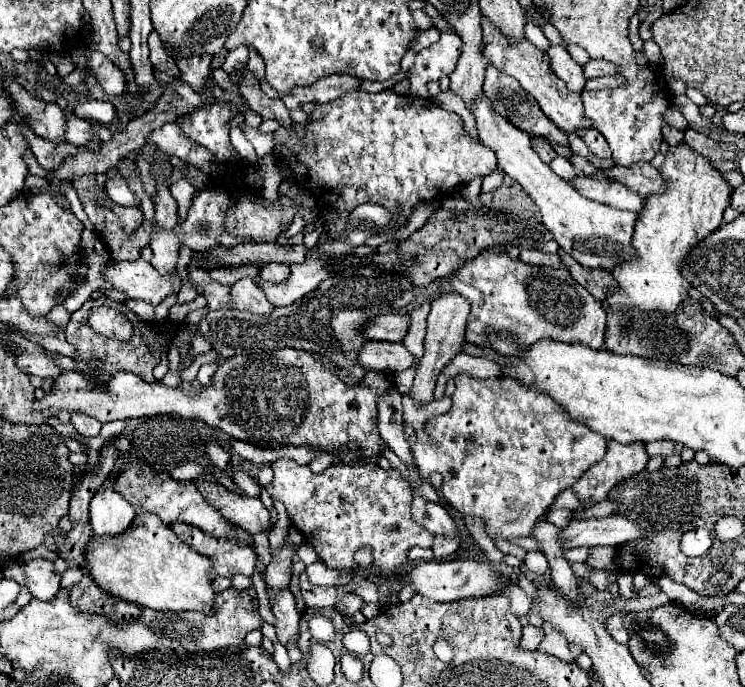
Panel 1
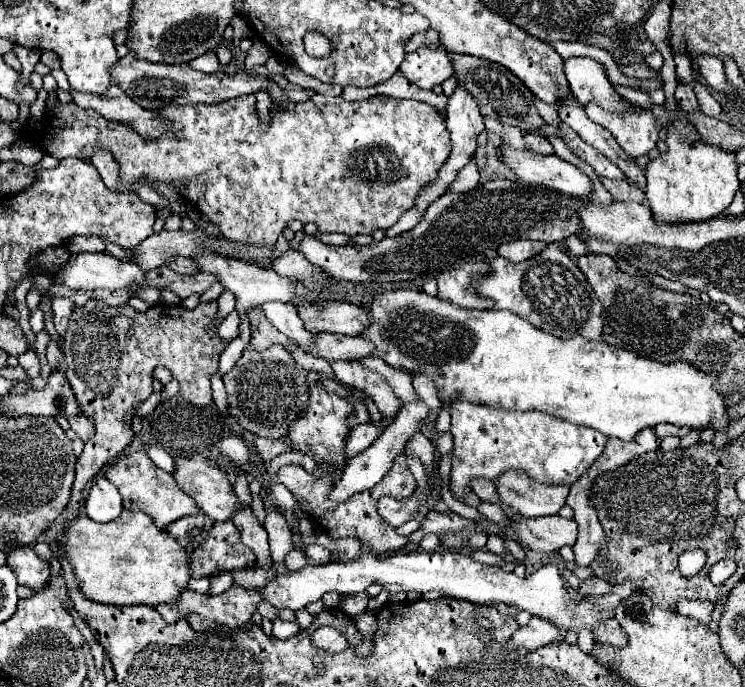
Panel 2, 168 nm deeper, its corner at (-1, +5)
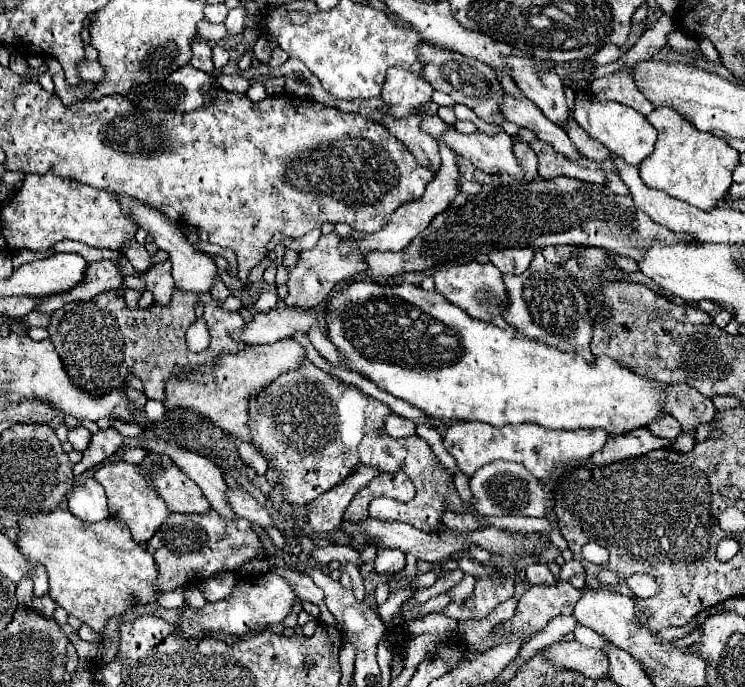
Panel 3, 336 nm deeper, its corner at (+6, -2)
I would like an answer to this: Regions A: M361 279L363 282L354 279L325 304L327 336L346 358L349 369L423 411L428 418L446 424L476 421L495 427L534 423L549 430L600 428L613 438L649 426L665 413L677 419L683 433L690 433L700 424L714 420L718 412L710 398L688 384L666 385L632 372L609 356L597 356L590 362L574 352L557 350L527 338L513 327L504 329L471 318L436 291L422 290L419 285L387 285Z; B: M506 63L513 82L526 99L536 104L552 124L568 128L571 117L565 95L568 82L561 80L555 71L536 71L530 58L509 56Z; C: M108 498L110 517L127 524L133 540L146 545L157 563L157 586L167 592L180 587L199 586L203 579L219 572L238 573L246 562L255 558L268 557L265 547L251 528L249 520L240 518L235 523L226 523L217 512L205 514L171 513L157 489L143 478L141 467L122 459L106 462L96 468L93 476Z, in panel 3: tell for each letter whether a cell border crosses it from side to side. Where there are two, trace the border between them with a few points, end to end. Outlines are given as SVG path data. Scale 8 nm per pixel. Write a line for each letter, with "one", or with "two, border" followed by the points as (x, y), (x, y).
A: two, border (668, 385), (664, 400), (664, 410), (666, 412)
B: one
C: two, border (172, 514), (159, 529), (146, 544)

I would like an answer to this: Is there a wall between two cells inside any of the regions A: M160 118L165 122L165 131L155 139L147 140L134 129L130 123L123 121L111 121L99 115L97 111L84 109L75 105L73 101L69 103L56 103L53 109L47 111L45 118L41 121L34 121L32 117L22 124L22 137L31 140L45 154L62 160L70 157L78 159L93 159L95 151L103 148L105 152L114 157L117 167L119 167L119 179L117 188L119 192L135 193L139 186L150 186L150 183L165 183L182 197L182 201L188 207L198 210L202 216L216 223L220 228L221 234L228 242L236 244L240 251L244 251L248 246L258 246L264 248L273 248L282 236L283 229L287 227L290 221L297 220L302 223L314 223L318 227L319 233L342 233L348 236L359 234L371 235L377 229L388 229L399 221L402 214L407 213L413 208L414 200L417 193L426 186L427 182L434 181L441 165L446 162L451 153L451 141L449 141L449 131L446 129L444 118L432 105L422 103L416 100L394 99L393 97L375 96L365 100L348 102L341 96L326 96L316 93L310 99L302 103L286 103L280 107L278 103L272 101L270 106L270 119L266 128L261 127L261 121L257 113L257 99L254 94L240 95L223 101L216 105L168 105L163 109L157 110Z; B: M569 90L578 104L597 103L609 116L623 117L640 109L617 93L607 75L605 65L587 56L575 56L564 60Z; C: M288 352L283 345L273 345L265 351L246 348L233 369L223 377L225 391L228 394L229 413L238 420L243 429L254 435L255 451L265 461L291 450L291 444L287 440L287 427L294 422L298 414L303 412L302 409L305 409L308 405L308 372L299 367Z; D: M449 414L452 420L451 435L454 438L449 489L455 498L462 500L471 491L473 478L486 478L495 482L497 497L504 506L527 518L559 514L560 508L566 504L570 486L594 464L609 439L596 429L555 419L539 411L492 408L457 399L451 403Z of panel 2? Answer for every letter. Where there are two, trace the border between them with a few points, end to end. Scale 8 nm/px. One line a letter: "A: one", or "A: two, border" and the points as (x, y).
A: one
B: one
C: two, border (254, 435), (270, 437), (286, 438)
D: two, border (495, 481), (504, 470), (513, 467), (540, 482), (563, 483), (569, 486)

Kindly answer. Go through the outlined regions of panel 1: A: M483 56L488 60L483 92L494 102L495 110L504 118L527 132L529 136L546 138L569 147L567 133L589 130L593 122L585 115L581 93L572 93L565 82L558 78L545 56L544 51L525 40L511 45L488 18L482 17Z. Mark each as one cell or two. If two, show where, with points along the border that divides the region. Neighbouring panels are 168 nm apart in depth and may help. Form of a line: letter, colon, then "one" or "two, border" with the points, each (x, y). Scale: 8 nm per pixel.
A: two, border (488, 65), (490, 64), (511, 75), (538, 103), (540, 109), (565, 132)

